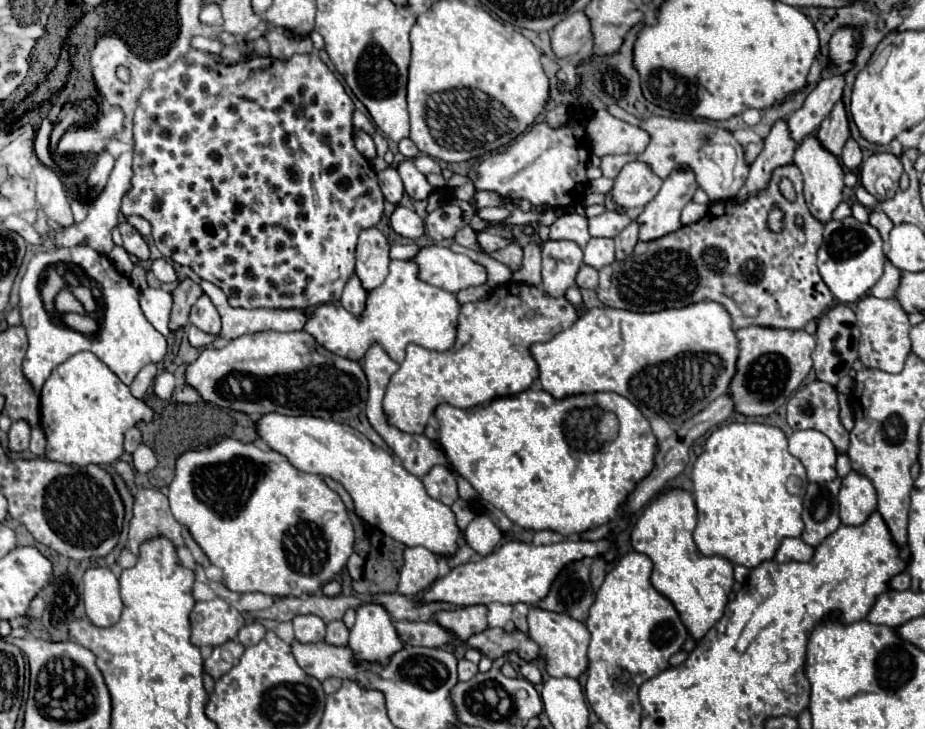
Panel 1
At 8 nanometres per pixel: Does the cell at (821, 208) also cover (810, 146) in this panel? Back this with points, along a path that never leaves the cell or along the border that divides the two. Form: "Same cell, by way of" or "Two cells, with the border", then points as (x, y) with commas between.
Same cell, by way of (817, 177)

